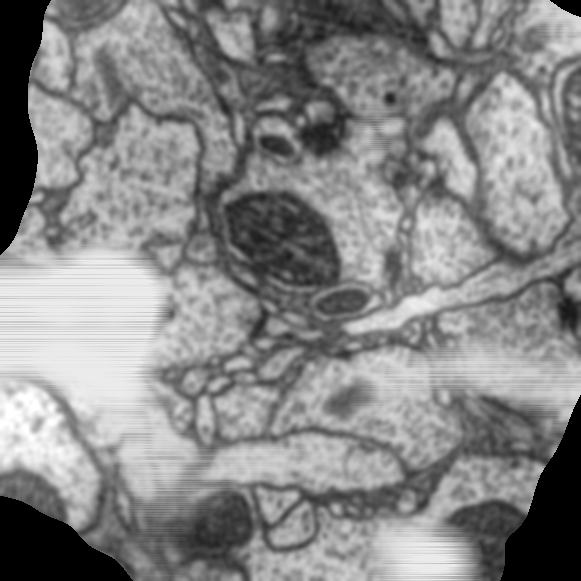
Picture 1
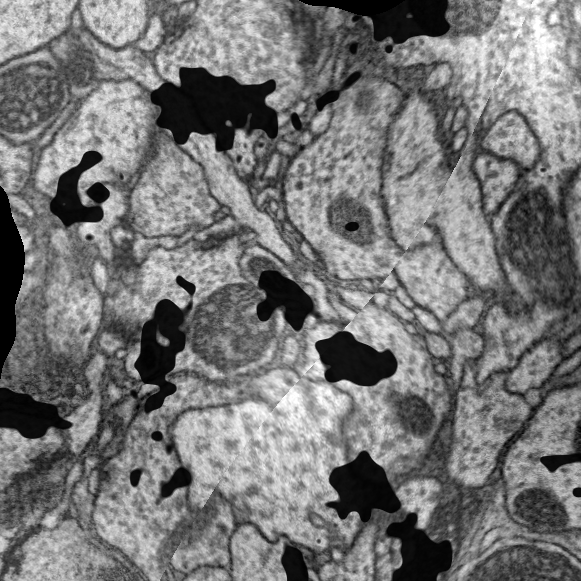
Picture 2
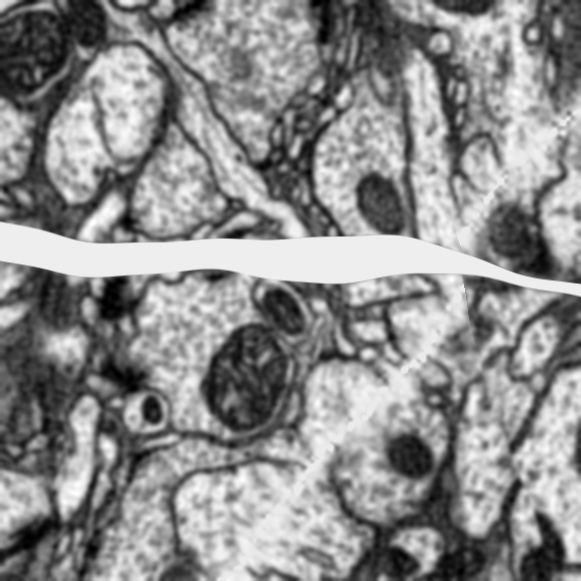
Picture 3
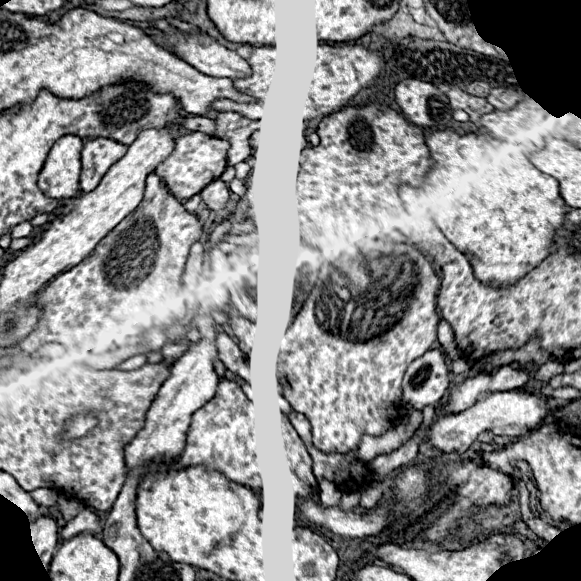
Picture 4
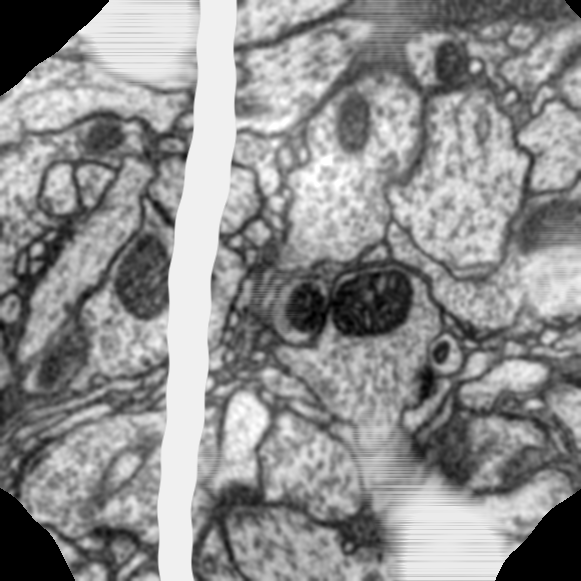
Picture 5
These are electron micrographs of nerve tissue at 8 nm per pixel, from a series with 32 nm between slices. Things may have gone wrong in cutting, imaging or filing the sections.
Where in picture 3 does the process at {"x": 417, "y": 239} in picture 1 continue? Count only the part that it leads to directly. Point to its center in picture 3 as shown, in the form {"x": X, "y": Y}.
{"x": 179, "y": 187}

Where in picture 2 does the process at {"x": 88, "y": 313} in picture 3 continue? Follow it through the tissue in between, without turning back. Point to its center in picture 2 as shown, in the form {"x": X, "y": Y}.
{"x": 99, "y": 271}

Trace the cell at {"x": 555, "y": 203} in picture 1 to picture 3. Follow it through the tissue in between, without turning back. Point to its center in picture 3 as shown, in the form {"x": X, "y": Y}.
{"x": 118, "y": 107}

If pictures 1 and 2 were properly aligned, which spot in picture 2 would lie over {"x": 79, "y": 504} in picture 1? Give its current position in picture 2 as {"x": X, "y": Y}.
{"x": 580, "y": 404}

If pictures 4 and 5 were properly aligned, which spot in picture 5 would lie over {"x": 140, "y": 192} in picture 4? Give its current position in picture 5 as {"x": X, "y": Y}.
{"x": 139, "y": 215}

